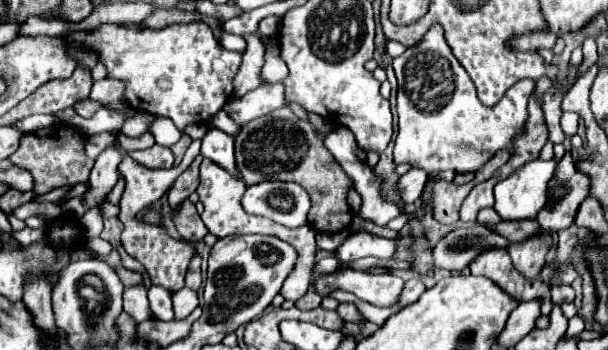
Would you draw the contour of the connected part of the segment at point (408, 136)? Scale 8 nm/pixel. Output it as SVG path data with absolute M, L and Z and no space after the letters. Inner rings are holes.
M433 25L421 41L393 59L399 81L397 113L399 133L395 139L395 163L411 163L429 173L479 171L499 149L511 149L511 141L527 121L527 101L535 87L523 79L493 109L483 107L467 71L453 57L443 39L441 25Z

